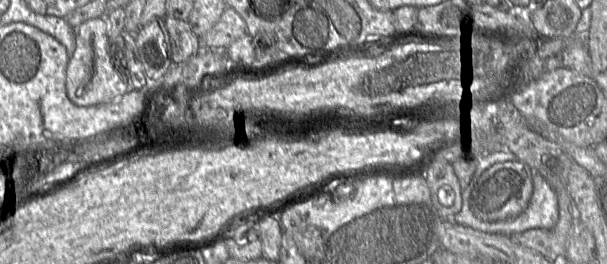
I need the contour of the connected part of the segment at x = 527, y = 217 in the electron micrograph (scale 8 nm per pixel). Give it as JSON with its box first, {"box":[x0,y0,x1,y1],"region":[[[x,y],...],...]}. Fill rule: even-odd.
{"box":[452,152,559,236],"region":[[[497,152],[481,160],[476,171],[473,174],[473,177],[469,185],[465,189],[462,189],[461,191],[461,199],[462,199],[461,210],[452,218],[452,221],[456,224],[463,225],[480,232],[500,234],[505,236],[511,236],[513,234],[522,233],[531,229],[552,230],[556,226],[559,220],[558,197],[552,186],[548,183],[548,181],[543,177],[541,173],[537,171],[533,171],[533,193],[530,202],[528,204],[528,207],[519,216],[496,222],[485,222],[478,219],[473,214],[470,207],[470,196],[474,186],[476,185],[482,173],[497,163],[514,161],[516,159],[517,157],[512,152]]]}

